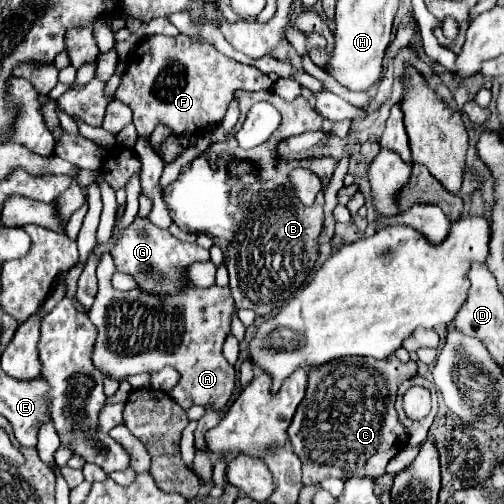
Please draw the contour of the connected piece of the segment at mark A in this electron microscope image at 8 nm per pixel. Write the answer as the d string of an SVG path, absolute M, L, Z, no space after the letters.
M104 254L102 262L98 264L98 294L96 300L88 312L92 324L98 330L94 352L92 352L92 362L100 372L106 376L122 382L132 374L142 374L142 372L154 372L164 366L174 366L182 374L180 382L176 388L170 390L172 400L180 404L184 410L192 406L214 406L222 410L234 390L236 384L236 372L234 366L222 356L222 344L230 332L230 318L234 312L234 300L230 294L230 288L188 288L186 294L174 294L174 296L156 296L156 294L146 294L144 298L130 298L128 292L114 290L110 284L112 278L112 258L110 254Z

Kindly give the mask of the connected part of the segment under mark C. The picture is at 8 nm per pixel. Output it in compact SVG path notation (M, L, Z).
M394 354L384 360L340 358L308 372L308 390L288 428L292 450L302 462L302 482L320 484L324 478L378 478L388 462L406 446L394 402L398 386L418 374L416 362L400 362Z

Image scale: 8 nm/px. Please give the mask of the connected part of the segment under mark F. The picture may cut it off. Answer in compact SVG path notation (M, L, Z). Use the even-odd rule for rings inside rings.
M154 34L144 38L136 50L128 56L126 72L122 74L122 82L116 90L116 100L124 102L126 106L132 108L134 112L134 126L140 136L150 136L150 132L162 122L170 126L174 132L206 132L212 124L220 124L228 104L234 98L234 92L240 88L250 88L250 90L270 90L270 78L262 74L254 66L244 66L236 60L226 58L220 54L212 44L202 42L202 40L190 40L188 36L180 34L176 38L164 36L164 34Z

